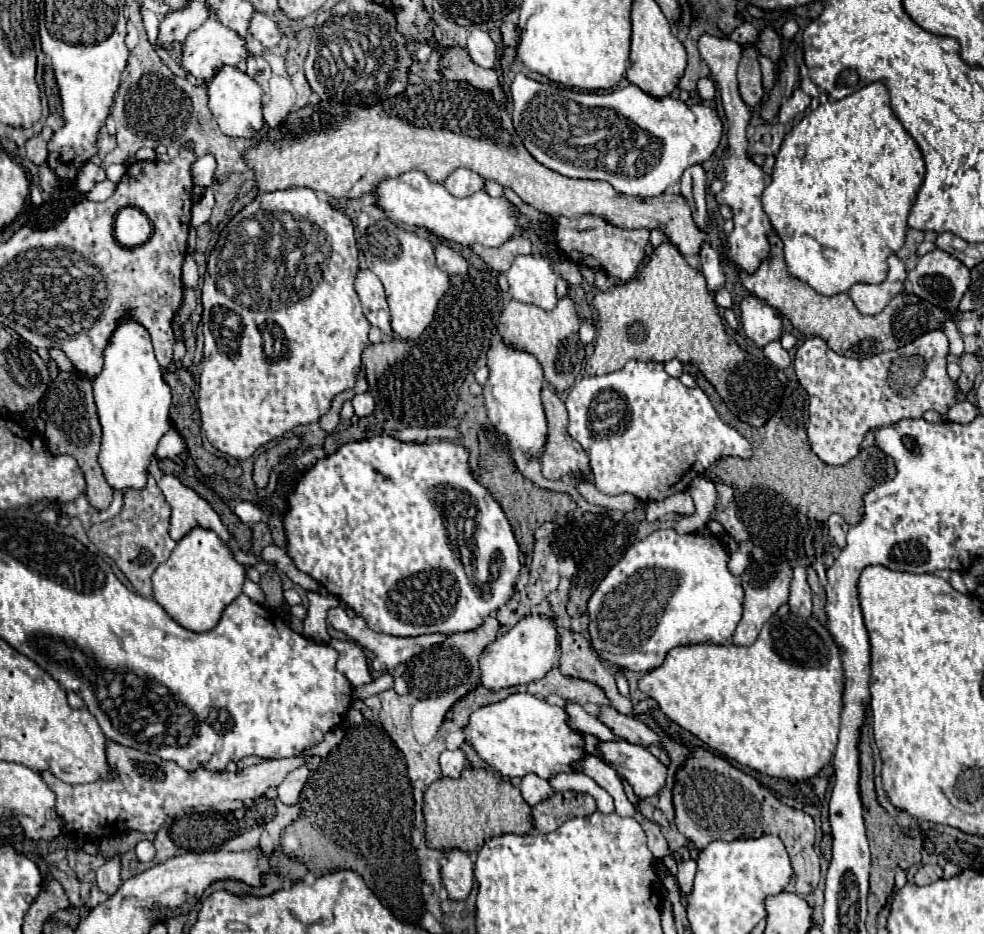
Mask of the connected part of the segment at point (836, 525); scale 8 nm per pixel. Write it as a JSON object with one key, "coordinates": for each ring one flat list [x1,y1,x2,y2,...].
{"coordinates":[[830,515,830,519,828,519,828,531,830,531,830,537,836,541,836,545,840,549,846,545,846,531,848,529,850,529,850,525,840,515]]}

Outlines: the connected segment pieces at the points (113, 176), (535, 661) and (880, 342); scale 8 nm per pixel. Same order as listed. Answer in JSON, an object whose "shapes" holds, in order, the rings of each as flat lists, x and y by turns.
{"shapes":[[[112,164,106,169,106,176,107,179,118,184,126,171,127,168,124,164]],[[526,615,522,621,514,625,514,629,500,635,482,653,480,685,496,691,504,687,532,683,542,679,554,665,558,665,558,659,560,659,560,647,558,647,558,631,554,619,546,615]],[[776,233,770,235,770,257,762,261,758,271,754,275,740,273,740,281,746,291,758,295,760,299,766,299,772,307,778,307,784,317,790,319,790,323,802,331,804,335,816,335,822,337,830,349,834,349,840,355,846,357,872,357,882,351,898,349,906,343,912,343,920,335,942,329,944,321,952,321,954,315,912,295,912,293,898,293,878,315,862,315,854,307,852,299,846,293,838,293,832,297,816,293,808,283,792,277,788,273,786,261,784,261,784,245]]]}

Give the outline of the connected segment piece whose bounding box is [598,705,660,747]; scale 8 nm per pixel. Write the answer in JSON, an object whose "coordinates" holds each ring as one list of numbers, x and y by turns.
{"coordinates":[[602,705,600,707,600,713,598,713,598,719,618,737,626,739,628,743,634,743,634,745,656,745,660,747,660,739,658,735,648,727,644,725,642,721,634,719,634,717,626,717,626,715,620,715,614,707,608,707,608,705]]}

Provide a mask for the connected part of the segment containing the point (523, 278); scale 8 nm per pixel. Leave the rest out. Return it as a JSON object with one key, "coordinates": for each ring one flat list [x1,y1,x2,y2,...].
{"coordinates":[[520,255,514,259,508,275,508,295,514,301,538,305,546,311,556,305,556,279,558,275,550,269,550,263,544,257]]}

